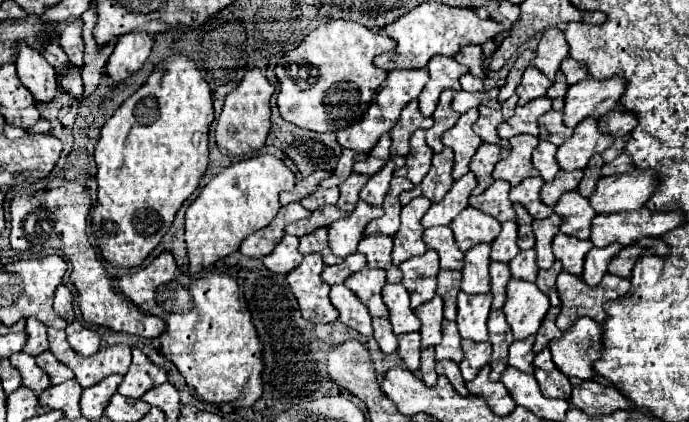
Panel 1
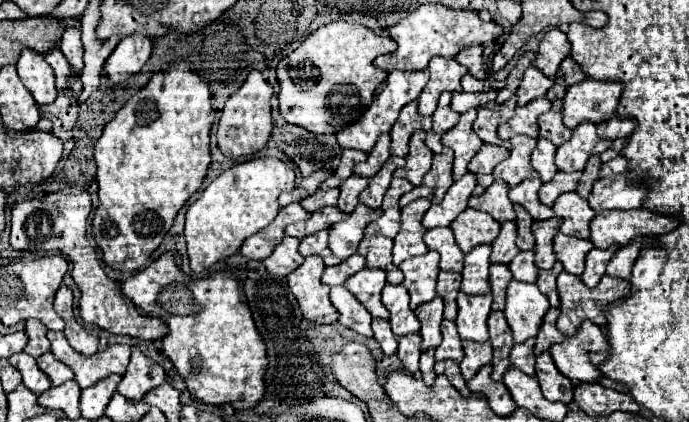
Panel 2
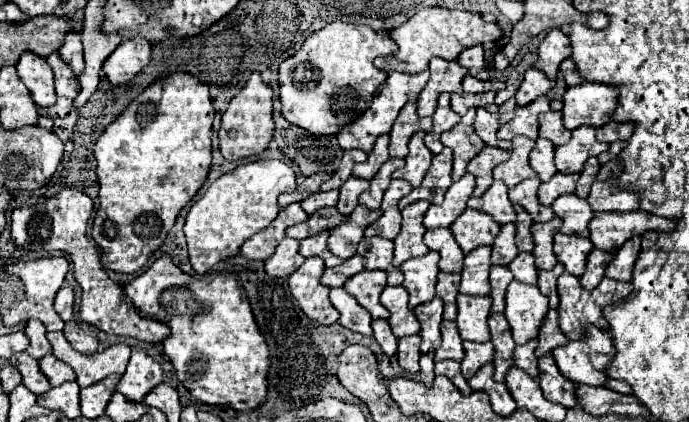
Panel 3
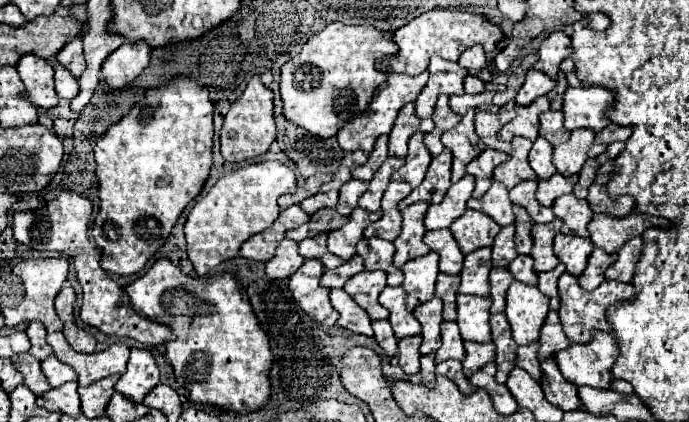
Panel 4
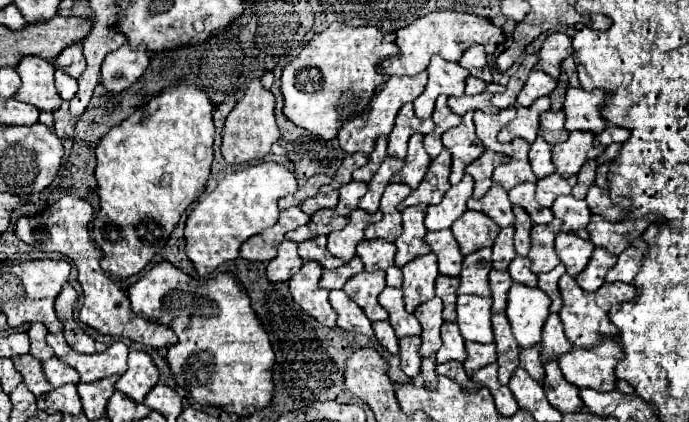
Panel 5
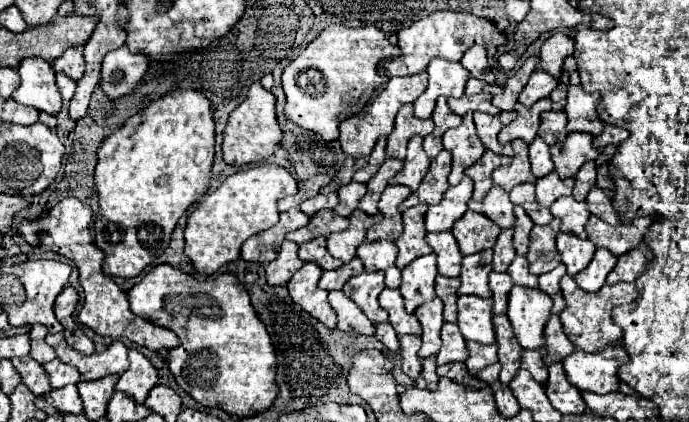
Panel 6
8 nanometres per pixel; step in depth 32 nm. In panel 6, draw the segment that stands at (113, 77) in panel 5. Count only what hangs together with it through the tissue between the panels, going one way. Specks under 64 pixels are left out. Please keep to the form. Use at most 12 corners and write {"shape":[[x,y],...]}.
{"shape":[[124,44],[104,56],[100,88],[110,100],[134,90],[148,58]]}

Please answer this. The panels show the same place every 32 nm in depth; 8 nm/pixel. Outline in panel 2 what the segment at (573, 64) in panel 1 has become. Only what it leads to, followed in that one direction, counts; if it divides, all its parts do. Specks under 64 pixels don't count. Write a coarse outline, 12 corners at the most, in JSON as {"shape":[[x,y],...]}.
{"shape":[[572,58],[560,64],[568,86],[584,80],[584,74]]}

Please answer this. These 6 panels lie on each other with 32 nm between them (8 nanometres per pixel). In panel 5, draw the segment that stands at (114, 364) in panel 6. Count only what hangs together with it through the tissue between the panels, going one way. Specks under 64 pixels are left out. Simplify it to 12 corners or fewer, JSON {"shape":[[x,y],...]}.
{"shape":[[62,332],[46,342],[58,360],[94,382],[128,368],[128,346],[114,342],[92,356],[72,350]]}

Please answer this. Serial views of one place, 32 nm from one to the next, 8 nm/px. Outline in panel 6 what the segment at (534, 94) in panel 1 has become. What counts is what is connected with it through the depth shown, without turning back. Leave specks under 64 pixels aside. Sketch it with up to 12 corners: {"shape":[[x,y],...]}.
{"shape":[[542,70],[532,72],[518,102],[532,106],[548,98],[558,80]]}

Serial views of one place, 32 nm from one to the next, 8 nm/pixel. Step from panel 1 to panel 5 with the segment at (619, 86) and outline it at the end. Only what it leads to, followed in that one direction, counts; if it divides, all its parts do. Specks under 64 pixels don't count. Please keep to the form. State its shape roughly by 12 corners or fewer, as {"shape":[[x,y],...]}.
{"shape":[[568,88],[566,130],[600,134],[602,90]]}

